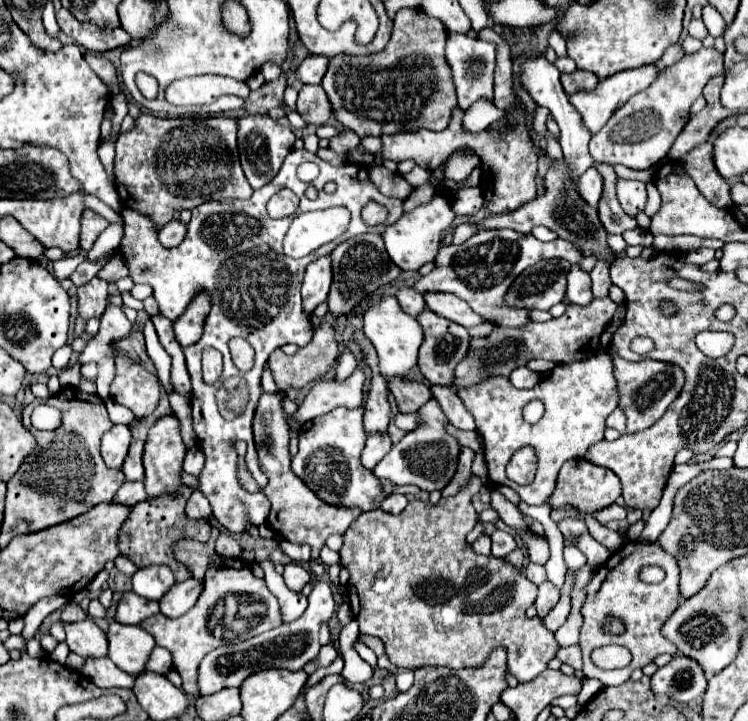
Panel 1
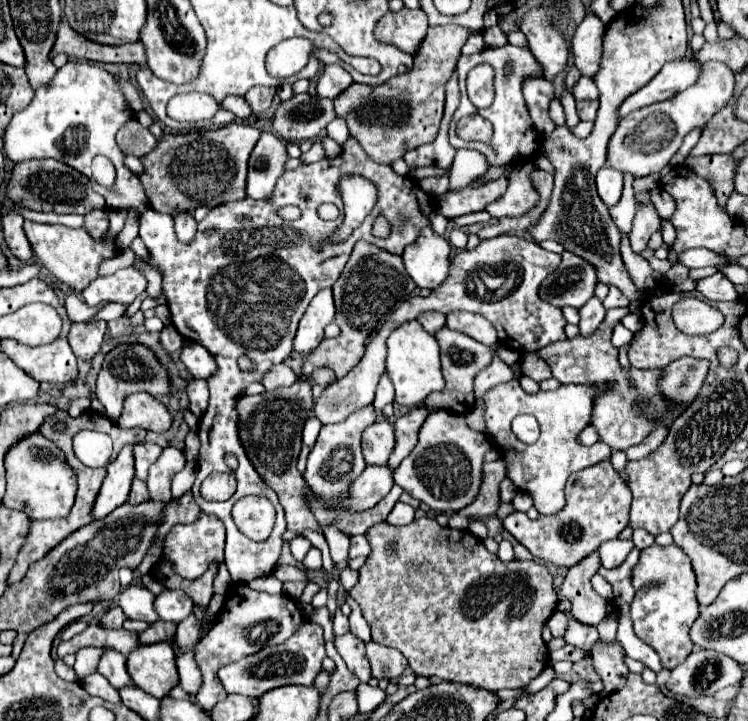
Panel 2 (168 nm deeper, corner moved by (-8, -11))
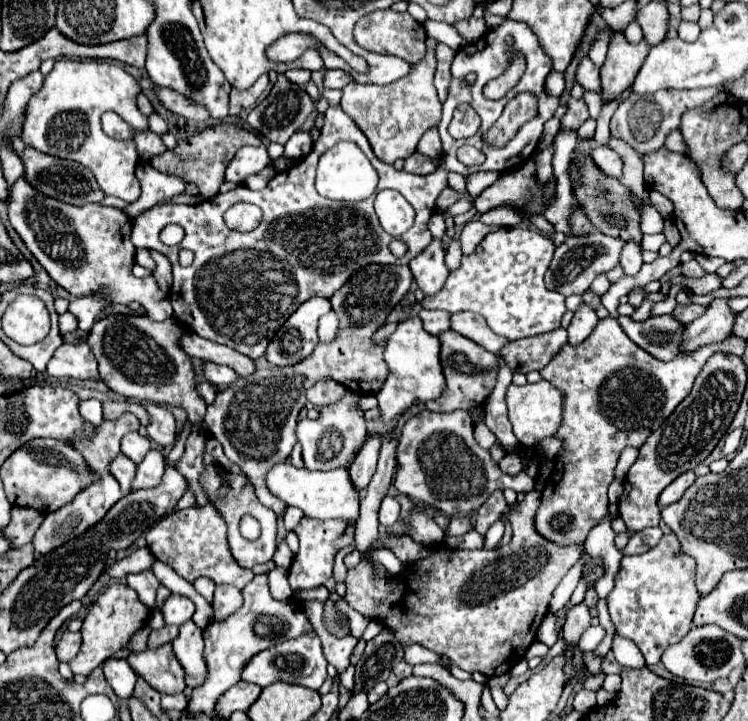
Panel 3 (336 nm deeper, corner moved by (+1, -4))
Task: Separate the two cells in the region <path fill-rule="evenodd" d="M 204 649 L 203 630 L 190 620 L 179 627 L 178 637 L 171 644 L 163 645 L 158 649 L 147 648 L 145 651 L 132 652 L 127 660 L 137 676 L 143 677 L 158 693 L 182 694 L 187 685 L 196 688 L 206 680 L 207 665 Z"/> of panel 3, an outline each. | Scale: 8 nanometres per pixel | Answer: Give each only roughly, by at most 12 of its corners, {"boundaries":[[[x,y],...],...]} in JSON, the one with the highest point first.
{"boundaries":[[[192,620],[171,642],[188,687],[207,676],[203,630]],[[172,644],[132,652],[137,676],[160,694],[182,694],[185,671]]]}

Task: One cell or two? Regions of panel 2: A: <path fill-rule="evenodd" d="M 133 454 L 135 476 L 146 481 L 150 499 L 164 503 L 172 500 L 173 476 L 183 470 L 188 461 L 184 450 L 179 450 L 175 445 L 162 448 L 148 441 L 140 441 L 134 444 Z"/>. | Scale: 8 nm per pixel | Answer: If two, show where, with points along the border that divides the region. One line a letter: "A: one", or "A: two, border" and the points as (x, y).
A: two, border (162, 448), (156, 460), (148, 468), (146, 480)

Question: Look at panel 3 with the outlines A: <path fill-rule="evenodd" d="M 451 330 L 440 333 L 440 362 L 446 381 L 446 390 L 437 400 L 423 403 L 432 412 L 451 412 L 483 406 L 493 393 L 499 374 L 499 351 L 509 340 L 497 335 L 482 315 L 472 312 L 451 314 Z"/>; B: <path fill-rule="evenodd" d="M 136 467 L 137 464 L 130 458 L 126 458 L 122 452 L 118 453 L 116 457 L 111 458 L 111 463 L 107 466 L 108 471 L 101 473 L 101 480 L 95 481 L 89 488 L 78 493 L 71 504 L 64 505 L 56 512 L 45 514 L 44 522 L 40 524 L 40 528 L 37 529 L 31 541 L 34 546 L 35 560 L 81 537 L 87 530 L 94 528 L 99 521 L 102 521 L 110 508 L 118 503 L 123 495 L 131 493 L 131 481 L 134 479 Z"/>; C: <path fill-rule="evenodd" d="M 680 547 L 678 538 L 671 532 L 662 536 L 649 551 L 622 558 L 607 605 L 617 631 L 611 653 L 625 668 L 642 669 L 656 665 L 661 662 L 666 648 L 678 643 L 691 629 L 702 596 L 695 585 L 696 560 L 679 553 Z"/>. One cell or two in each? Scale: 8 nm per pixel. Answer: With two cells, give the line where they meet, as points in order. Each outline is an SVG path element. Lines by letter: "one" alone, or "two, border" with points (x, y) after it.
A: two, border (451, 330), (455, 330), (491, 352), (498, 354)
B: two, border (108, 471), (119, 485), (123, 494)
C: two, border (616, 633), (633, 642), (641, 653), (646, 665)

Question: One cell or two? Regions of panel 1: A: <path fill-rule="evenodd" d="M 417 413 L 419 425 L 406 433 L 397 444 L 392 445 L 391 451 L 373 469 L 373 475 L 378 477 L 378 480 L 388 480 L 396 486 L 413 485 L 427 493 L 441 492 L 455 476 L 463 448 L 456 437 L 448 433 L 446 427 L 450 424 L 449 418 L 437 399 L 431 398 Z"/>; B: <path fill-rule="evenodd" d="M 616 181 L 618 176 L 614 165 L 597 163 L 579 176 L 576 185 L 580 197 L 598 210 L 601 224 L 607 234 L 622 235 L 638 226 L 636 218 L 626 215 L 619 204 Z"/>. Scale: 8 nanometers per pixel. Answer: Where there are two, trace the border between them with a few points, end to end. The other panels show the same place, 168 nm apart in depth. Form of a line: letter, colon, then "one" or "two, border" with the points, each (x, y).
A: one
B: two, border (594, 165), (602, 177), (603, 183), (597, 206)

